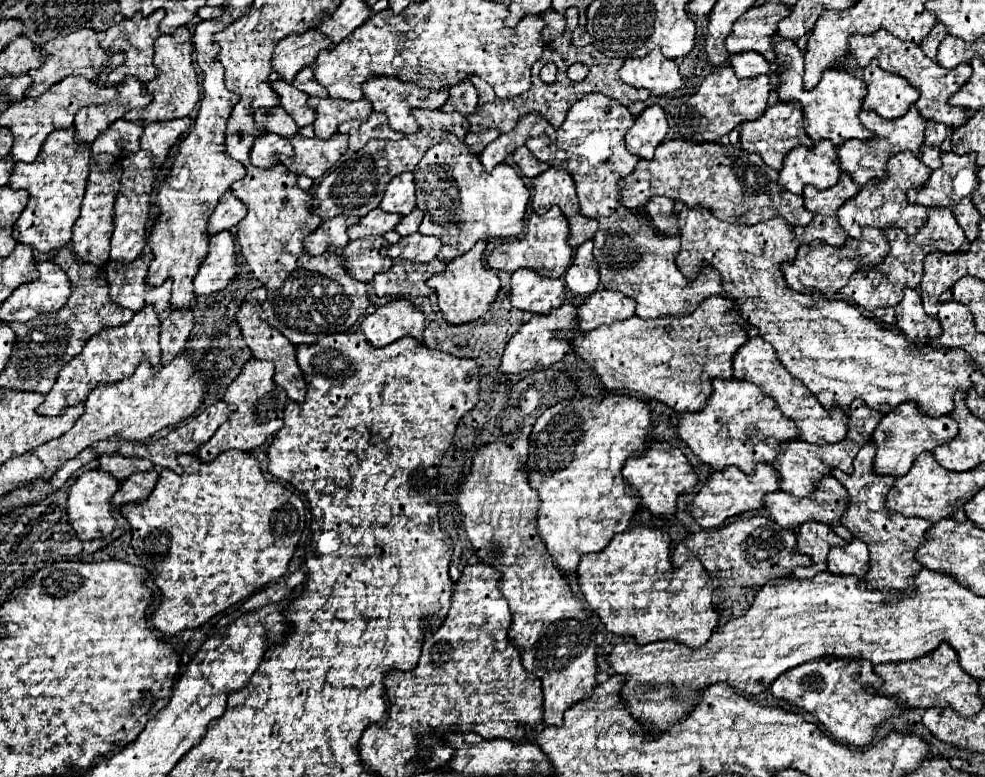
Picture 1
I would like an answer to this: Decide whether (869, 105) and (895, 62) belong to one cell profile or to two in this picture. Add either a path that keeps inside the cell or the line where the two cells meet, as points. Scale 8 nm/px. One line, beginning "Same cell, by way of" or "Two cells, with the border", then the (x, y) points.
Two cells, with the border (863, 68), (867, 67), (873, 60), (877, 60), (884, 71), (905, 77), (920, 92), (920, 98), (915, 105)

